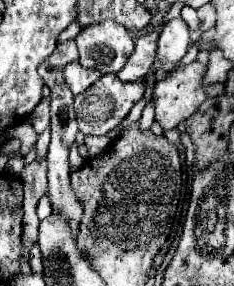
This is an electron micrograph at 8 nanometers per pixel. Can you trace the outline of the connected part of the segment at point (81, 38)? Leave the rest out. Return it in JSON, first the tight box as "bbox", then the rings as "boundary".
{"bbox":[75,21,133,75],"boundary":[[[103,21],[81,29],[75,43],[79,47],[81,67],[95,69],[103,75],[123,69],[133,51],[131,35],[115,21]]]}

